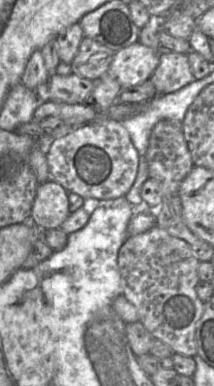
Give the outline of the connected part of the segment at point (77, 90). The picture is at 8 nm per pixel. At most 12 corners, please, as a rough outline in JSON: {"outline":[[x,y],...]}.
{"outline":[[76,74],[49,77],[49,101],[81,103],[94,82]]}

